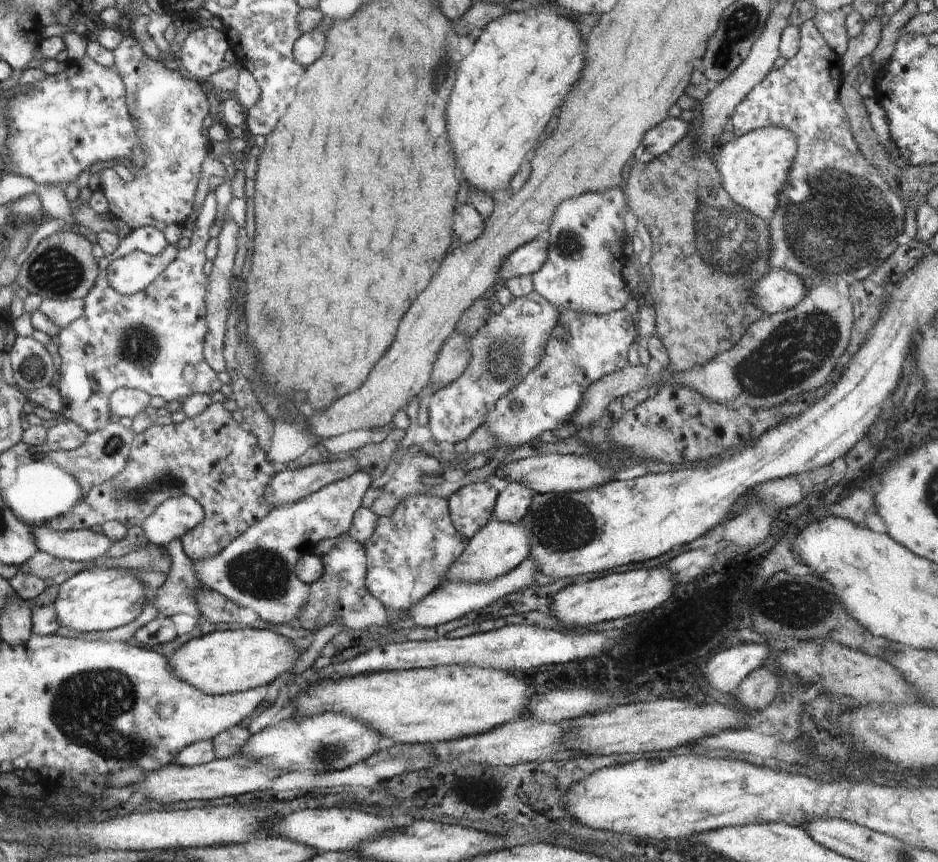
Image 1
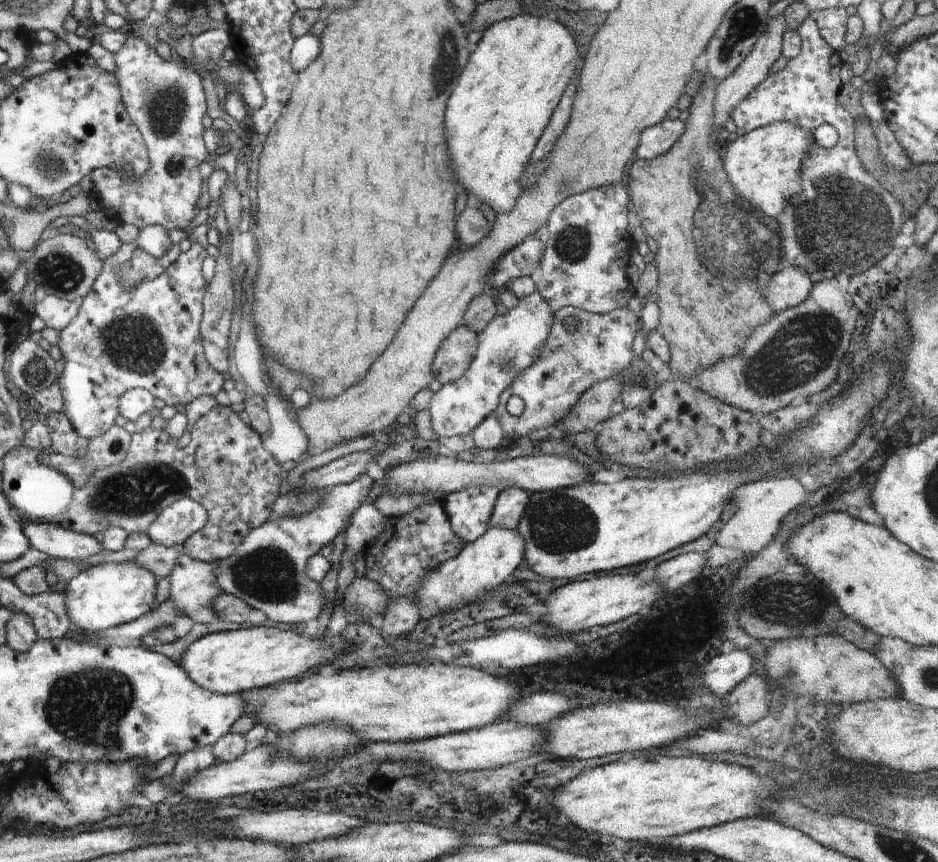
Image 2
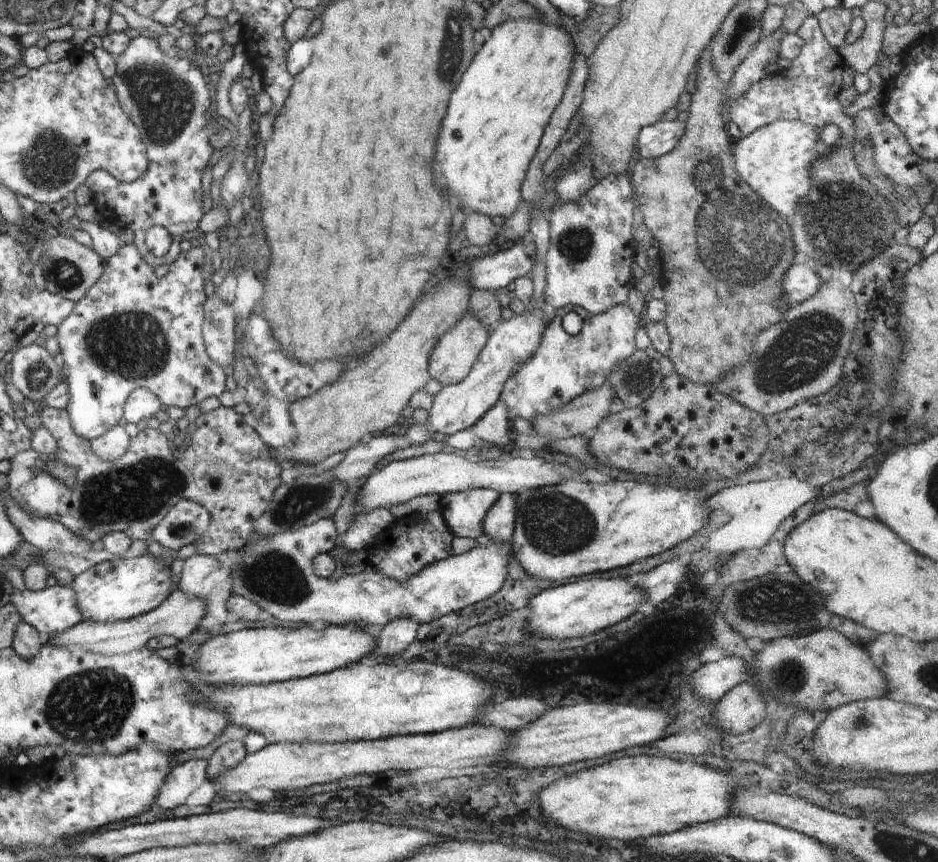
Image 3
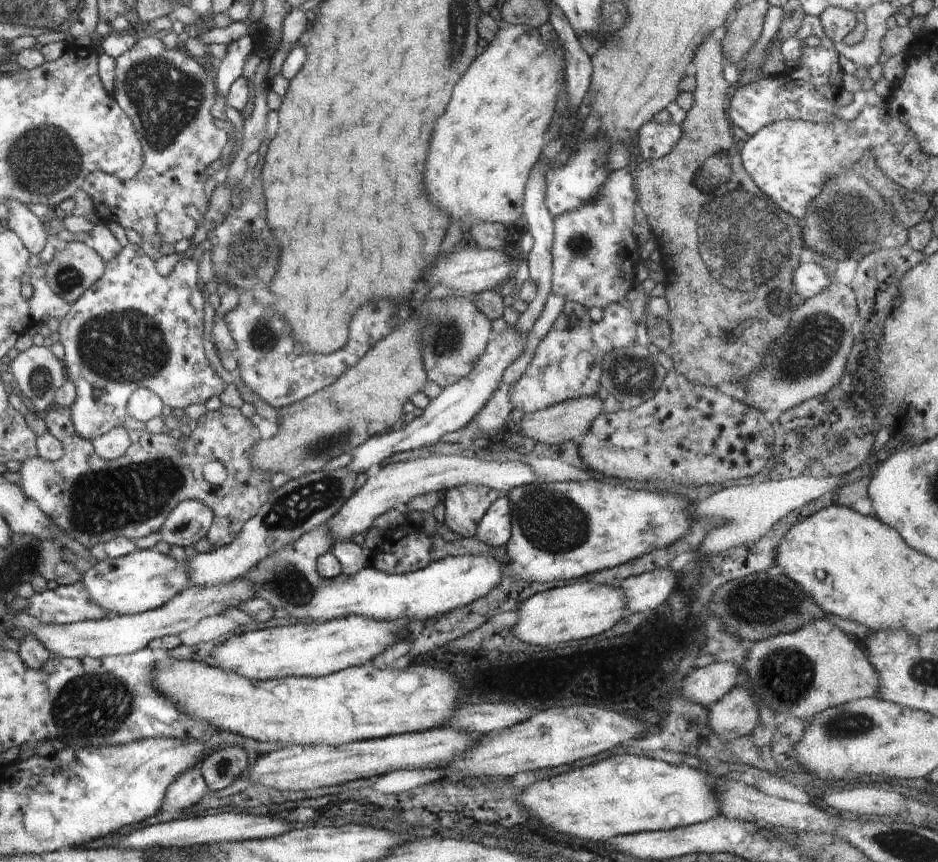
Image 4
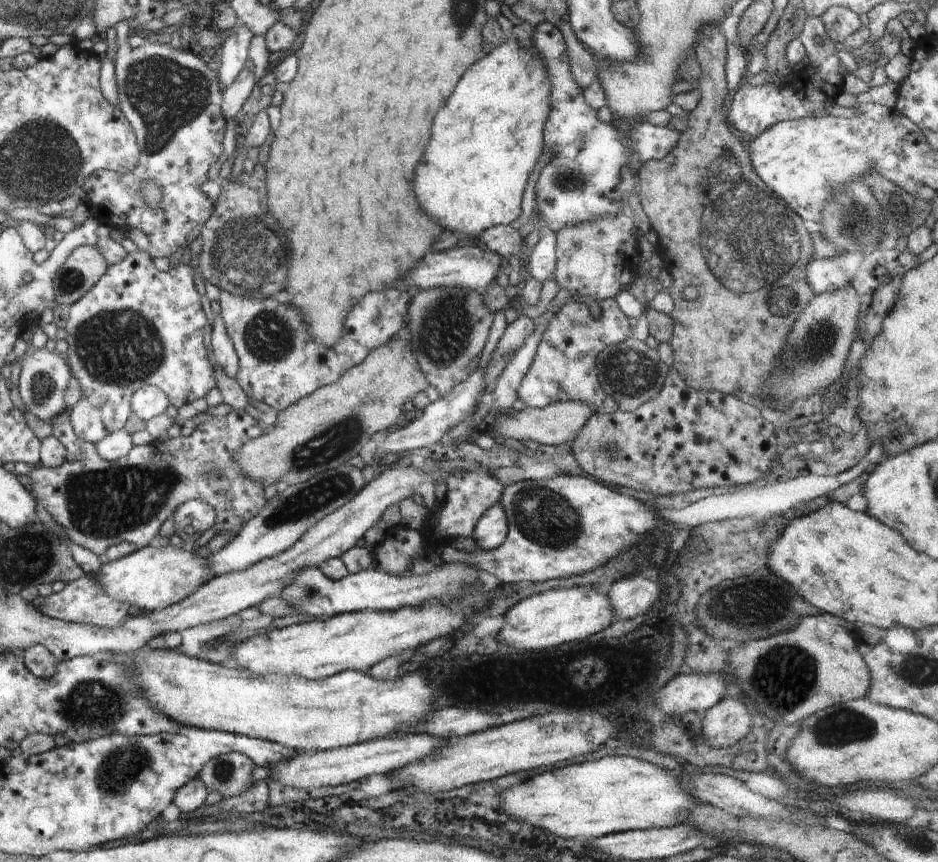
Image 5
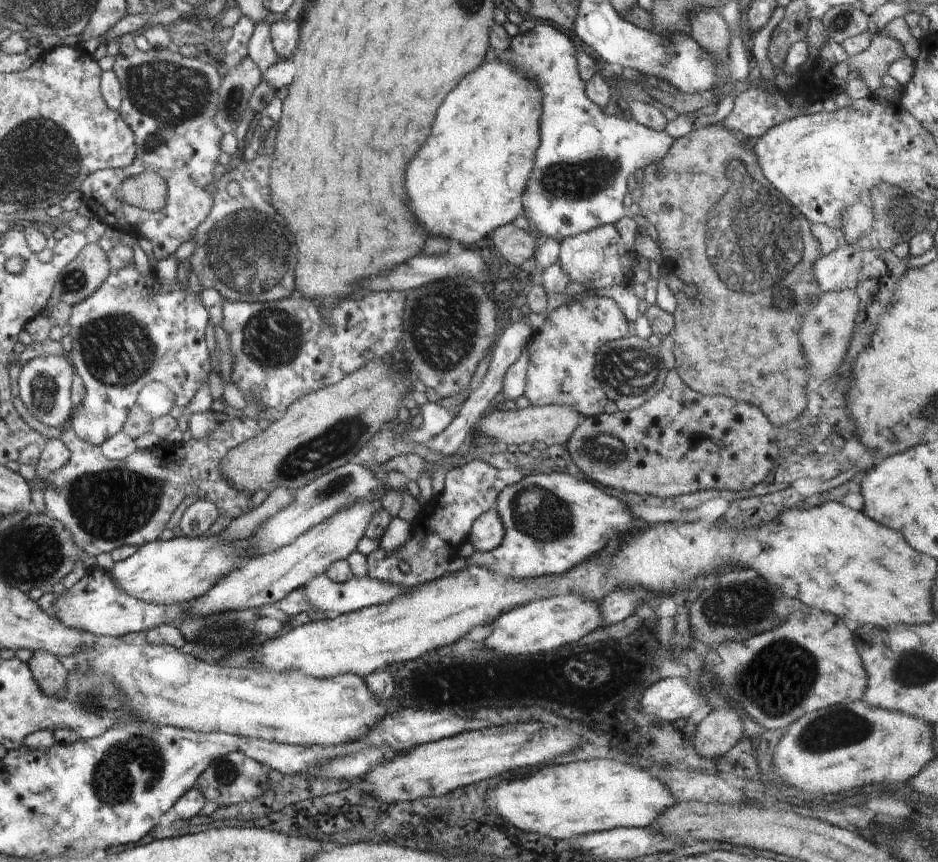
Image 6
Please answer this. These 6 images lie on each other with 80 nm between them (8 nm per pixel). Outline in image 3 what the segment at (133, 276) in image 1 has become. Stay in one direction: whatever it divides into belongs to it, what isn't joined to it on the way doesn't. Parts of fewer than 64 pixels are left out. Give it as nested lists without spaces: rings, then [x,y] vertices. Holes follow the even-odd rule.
[[[149,33],[132,39],[128,48],[115,59],[115,73],[110,81],[114,90],[118,90],[117,97],[122,98],[122,106],[126,106],[129,117],[134,118],[134,122],[138,122],[137,129],[142,130],[141,142],[148,148],[149,168],[131,183],[122,182],[107,171],[95,170],[90,173],[86,186],[90,188],[92,202],[104,216],[105,222],[130,228],[134,232],[134,243],[152,270],[158,265],[171,265],[174,262],[181,252],[182,238],[186,238],[186,234],[194,234],[206,214],[206,176],[212,169],[210,162],[218,158],[218,146],[214,146],[215,129],[210,129],[210,114],[206,114],[207,110],[213,109],[211,102],[215,98],[214,94],[210,94],[213,80],[212,77],[206,77],[206,70],[202,70],[198,63],[186,57],[164,54],[156,37]],[[156,225],[164,227],[171,236],[168,252],[161,257],[152,255],[145,244],[145,234]]]

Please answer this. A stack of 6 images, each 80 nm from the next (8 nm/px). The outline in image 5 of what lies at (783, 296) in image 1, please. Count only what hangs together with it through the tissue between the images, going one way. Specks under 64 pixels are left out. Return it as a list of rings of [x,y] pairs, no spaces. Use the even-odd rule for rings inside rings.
[[[837,254],[829,259],[812,259],[806,265],[805,273],[809,285],[816,295],[831,293],[835,290],[850,286],[848,277],[840,267],[840,258],[844,254]]]

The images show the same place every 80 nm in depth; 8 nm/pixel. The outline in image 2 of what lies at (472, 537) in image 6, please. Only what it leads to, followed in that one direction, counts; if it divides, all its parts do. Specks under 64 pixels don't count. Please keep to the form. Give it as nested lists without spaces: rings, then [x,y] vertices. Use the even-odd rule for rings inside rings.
[[[520,488],[502,489],[496,500],[489,526],[517,530],[522,514],[528,506],[530,492]]]

